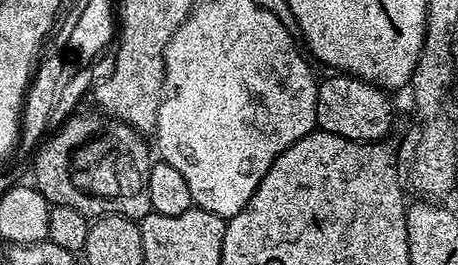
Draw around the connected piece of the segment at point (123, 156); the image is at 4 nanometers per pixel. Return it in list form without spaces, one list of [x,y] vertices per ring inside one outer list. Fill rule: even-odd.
[[[101,112],[93,113],[68,119],[37,147],[33,155],[33,185],[51,206],[76,208],[76,212],[87,216],[119,214],[141,220],[151,213],[148,200],[151,147],[149,150],[142,139],[145,137],[128,124]]]

